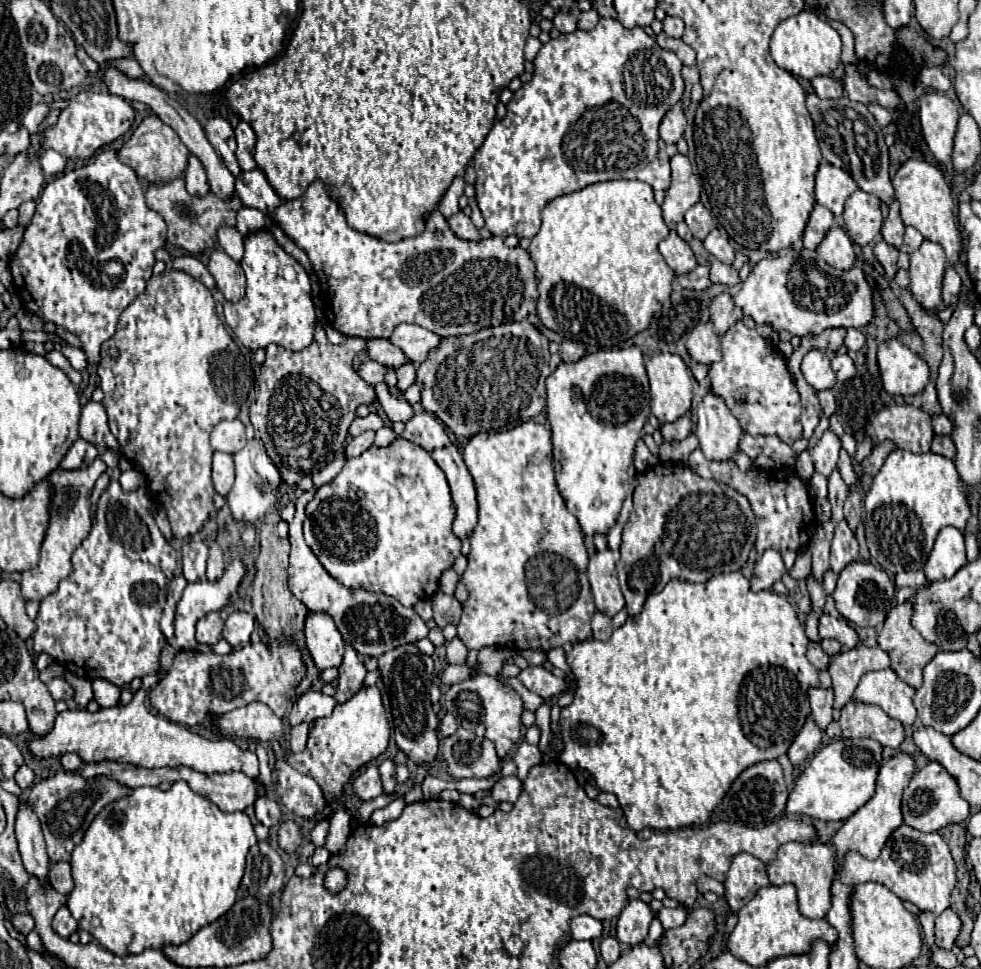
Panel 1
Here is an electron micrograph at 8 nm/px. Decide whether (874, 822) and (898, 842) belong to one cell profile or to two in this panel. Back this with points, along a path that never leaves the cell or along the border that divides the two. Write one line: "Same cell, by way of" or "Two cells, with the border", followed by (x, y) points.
Two cells, with the border (848, 852), (848, 850), (856, 850), (856, 852), (865, 855), (866, 858), (875, 860), (880, 855), (886, 840), (892, 835), (892, 832), (903, 823)

